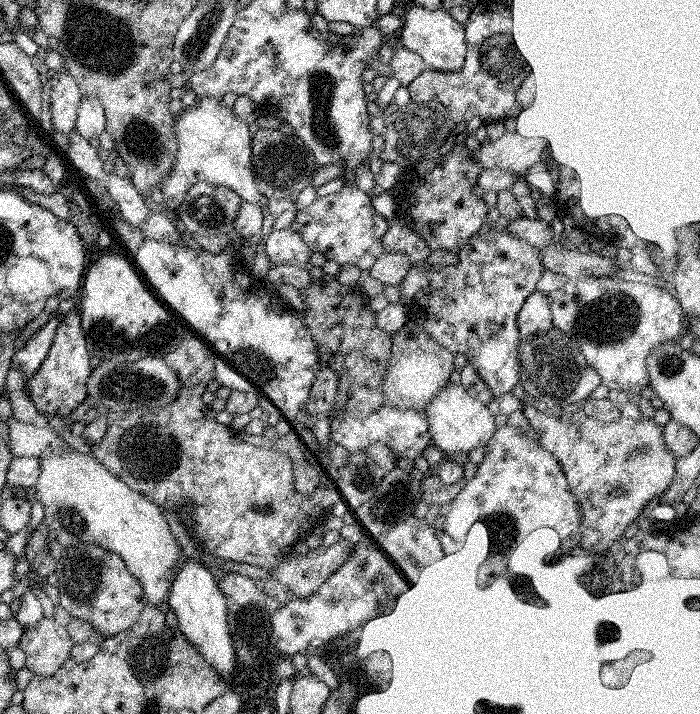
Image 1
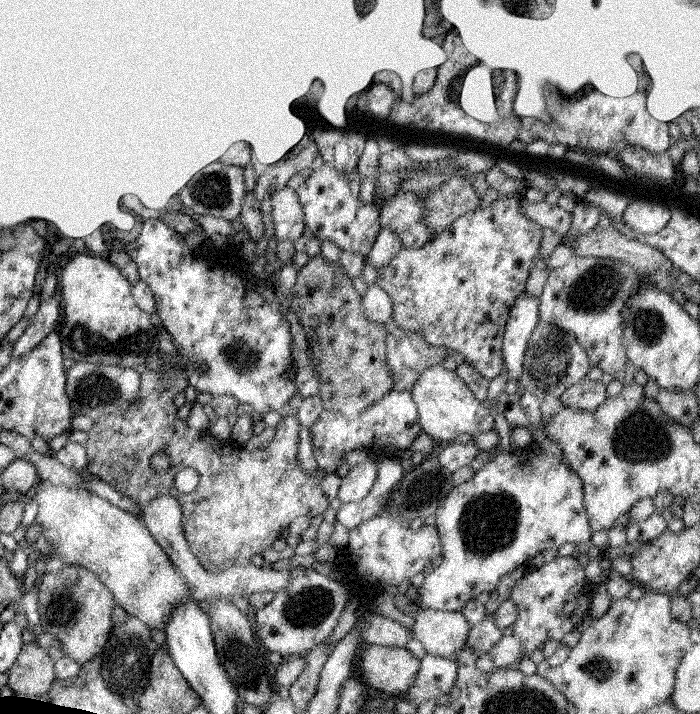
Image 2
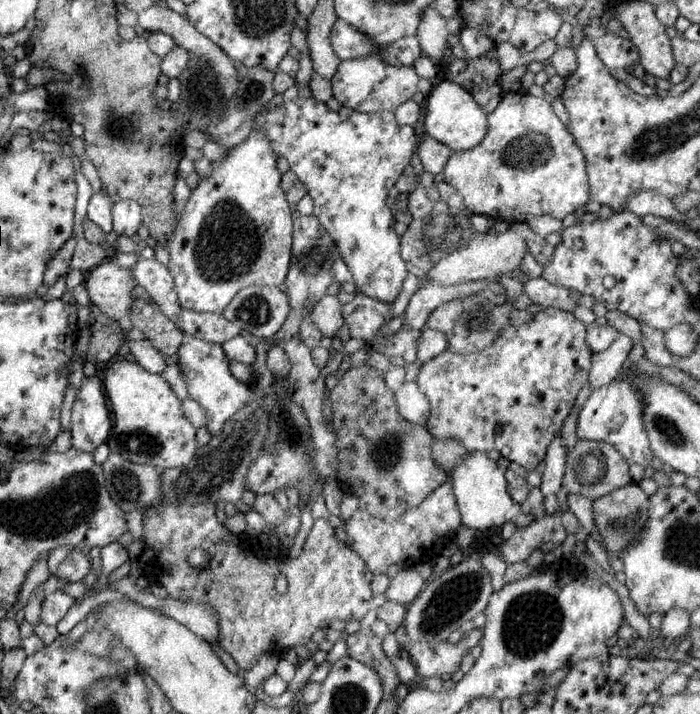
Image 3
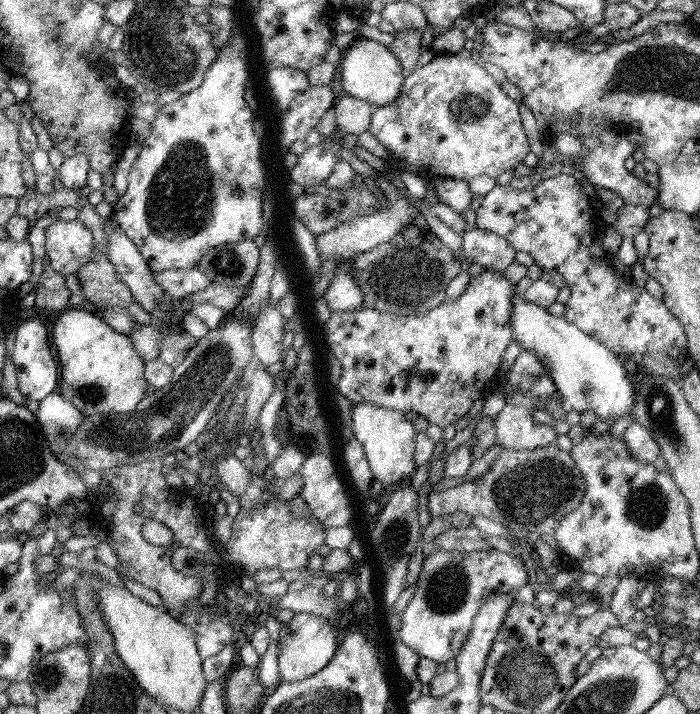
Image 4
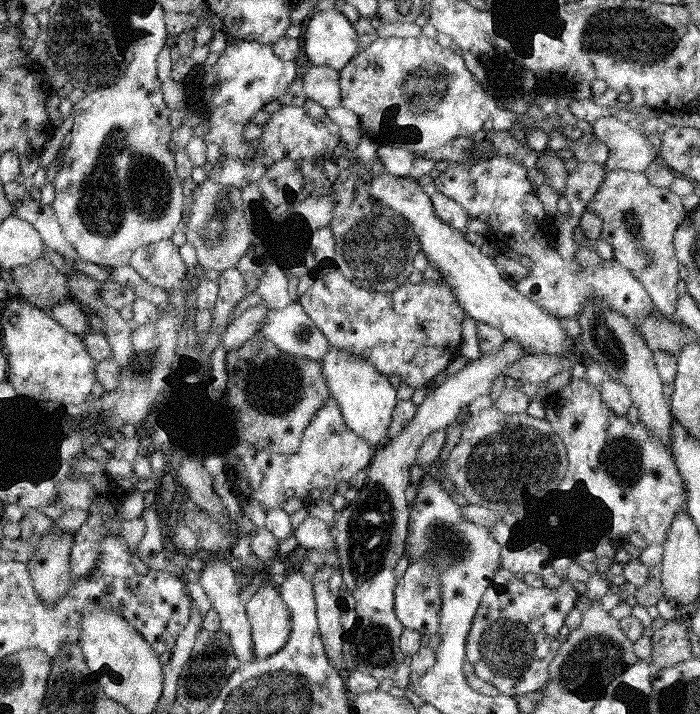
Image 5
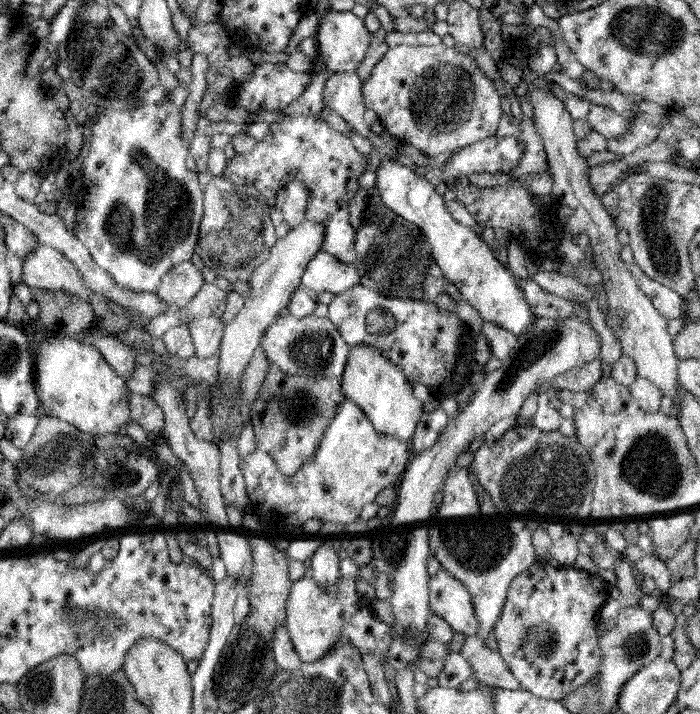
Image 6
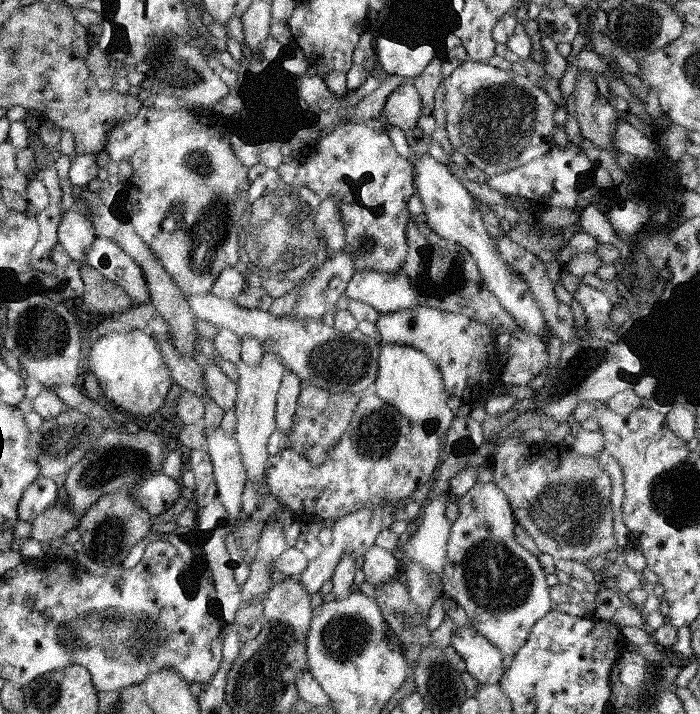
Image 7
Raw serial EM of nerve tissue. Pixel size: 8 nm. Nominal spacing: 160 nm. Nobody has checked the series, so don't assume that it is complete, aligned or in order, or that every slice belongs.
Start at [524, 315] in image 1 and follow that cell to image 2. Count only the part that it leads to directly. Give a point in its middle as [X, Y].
[523, 318]

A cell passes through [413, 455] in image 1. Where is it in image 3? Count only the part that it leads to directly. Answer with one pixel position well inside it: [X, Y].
[432, 526]

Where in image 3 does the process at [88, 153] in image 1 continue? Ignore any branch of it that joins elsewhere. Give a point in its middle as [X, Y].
[155, 277]

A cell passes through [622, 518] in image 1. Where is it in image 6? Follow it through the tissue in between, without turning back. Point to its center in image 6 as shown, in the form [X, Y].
[649, 492]

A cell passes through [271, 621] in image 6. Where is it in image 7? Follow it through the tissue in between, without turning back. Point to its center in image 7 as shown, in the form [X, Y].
[262, 682]

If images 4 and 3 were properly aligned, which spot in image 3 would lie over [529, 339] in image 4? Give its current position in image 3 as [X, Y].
[601, 380]

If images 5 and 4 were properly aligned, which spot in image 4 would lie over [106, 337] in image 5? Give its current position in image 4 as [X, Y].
[166, 348]

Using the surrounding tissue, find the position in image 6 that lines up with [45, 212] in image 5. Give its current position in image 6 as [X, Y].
[68, 231]

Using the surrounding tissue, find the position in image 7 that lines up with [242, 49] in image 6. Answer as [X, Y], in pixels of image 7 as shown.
[308, 54]

